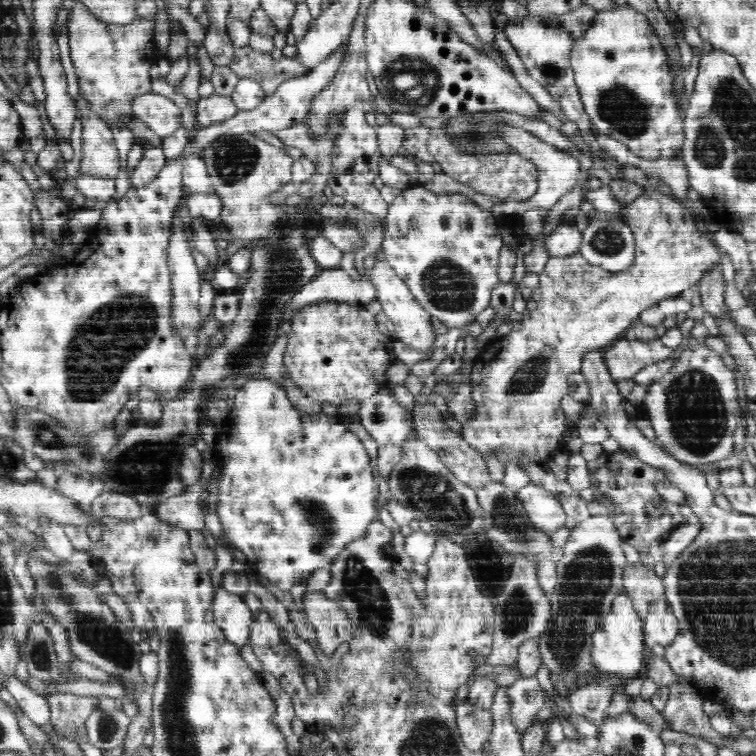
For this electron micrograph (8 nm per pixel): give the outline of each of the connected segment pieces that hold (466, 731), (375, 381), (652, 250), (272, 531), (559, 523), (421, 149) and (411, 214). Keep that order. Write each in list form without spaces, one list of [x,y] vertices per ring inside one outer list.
[[[464,699],[457,704],[456,718],[462,743],[470,753],[478,753],[489,741],[493,729],[491,711],[476,708]]]
[[[321,302],[303,306],[291,313],[291,331],[283,353],[283,370],[302,394],[309,396],[316,404],[333,404],[340,408],[346,400],[362,402],[372,398],[380,388],[388,387],[388,368],[396,361],[393,339],[386,337],[376,325],[376,318],[364,306],[350,303]]]
[[[644,190],[631,204],[625,206],[621,219],[632,229],[636,257],[633,266],[623,272],[610,273],[604,268],[589,264],[576,252],[572,257],[551,257],[540,282],[531,297],[536,309],[520,321],[513,322],[512,332],[502,338],[494,338],[482,349],[473,362],[470,374],[474,417],[462,423],[459,435],[487,459],[495,454],[498,462],[511,460],[520,465],[522,460],[545,464],[554,454],[566,452],[564,432],[566,416],[562,411],[562,398],[568,394],[568,377],[581,371],[583,356],[588,351],[623,338],[626,329],[644,310],[674,294],[689,293],[690,286],[697,284],[702,276],[719,265],[720,254],[708,238],[700,236],[694,216],[672,195]]]
[[[251,376],[242,379],[240,390],[234,400],[234,408],[230,414],[230,436],[226,444],[226,448],[222,448],[222,476],[219,476],[220,484],[217,484],[220,491],[220,502],[218,502],[218,517],[222,520],[222,528],[227,542],[232,542],[240,552],[244,552],[248,556],[249,565],[253,570],[264,575],[272,584],[276,585],[280,590],[290,590],[296,582],[306,582],[306,578],[318,570],[318,568],[328,568],[332,564],[332,560],[336,560],[336,556],[342,552],[344,546],[352,540],[358,540],[366,534],[368,524],[374,520],[376,516],[377,498],[380,494],[378,491],[378,483],[375,481],[374,472],[376,469],[370,465],[371,456],[366,452],[362,441],[347,429],[347,426],[338,424],[338,426],[330,426],[330,418],[326,414],[302,414],[302,411],[294,409],[294,405],[290,402],[287,392],[279,389],[274,383],[268,382],[268,379]]]
[[[531,482],[516,491],[518,500],[532,520],[532,526],[542,530],[544,534],[554,534],[564,526],[566,515],[562,505],[548,490]]]
[[[420,126],[405,130],[403,148],[414,158],[427,163],[436,162],[442,167],[443,172],[480,194],[492,198],[494,204],[502,200],[530,200],[538,192],[540,172],[536,165],[522,158],[516,150],[510,150],[503,154],[493,153],[488,157],[476,157],[464,155],[450,139],[448,126],[444,128],[428,129]]]
[[[417,184],[410,190],[400,192],[389,205],[381,251],[386,264],[407,284],[407,288],[430,316],[438,318],[448,328],[461,328],[474,322],[491,304],[493,288],[501,282],[497,274],[499,255],[504,246],[501,223],[491,212],[463,195],[435,194]]]

